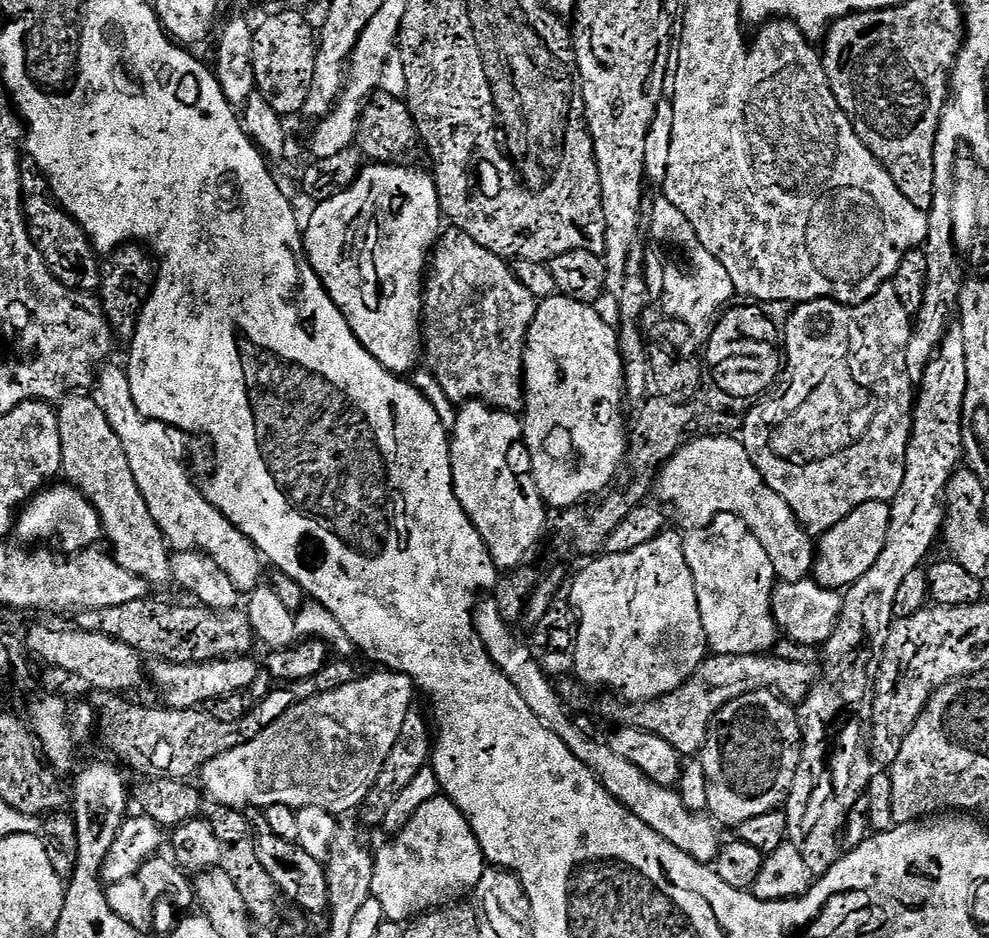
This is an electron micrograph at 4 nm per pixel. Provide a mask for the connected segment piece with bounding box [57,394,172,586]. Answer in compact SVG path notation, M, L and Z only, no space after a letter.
M69 394L57 407L63 475L95 506L101 531L112 544L110 550L117 564L149 585L169 583L172 580L170 545L148 510L120 438L97 401L84 395Z

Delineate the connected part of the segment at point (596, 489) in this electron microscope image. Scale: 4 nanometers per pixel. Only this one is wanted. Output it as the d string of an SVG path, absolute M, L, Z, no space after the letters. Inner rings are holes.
M565 295L545 296L537 303L536 313L528 326L528 339L524 341L524 406L522 409L524 445L528 447L528 457L532 463L532 478L538 486L545 505L551 507L553 504L556 508L572 508L587 496L599 497L617 479L626 460L626 428L624 432L623 422L616 420L620 416L620 399L625 399L626 396L624 358L620 354L617 329L613 325L611 328L595 310L593 305L583 304L582 301L572 300Z

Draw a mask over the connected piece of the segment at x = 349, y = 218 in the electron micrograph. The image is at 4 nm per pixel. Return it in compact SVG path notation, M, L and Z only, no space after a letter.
M400 162L369 163L361 168L360 175L352 185L345 188L344 191L333 191L327 198L319 201L321 204L313 210L308 224L306 220L306 227L302 232L304 250L308 253L310 266L318 274L322 286L330 294L330 298L346 318L350 330L358 338L360 345L386 370L397 374L411 373L417 367L416 355L419 357L422 352L422 313L424 311L424 302L421 299L424 295L422 281L426 276L426 265L429 263L430 253L433 251L434 245L437 243L438 237L442 232L442 227L440 228L442 213L436 182L427 171L424 172L415 172L412 168L403 168Z

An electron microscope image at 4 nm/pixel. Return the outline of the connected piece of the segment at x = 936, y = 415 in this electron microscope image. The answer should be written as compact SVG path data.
M950 366L947 368L946 372L942 372L940 370L936 370L936 368L931 369L928 374L928 379L931 378L928 382L928 386L925 388L924 392L919 393L916 407L913 409L913 421L912 421L912 429L910 431L910 437L908 440L907 452L904 455L904 474L903 474L903 482L902 486L898 490L898 494L895 495L895 498L890 501L889 509L890 509L890 518L888 520L887 526L887 538L884 543L884 548L882 550L882 554L878 556L878 558L874 562L874 566L867 571L866 574L862 574L862 576L855 580L852 584L848 585L842 594L842 611L840 613L840 617L836 624L836 627L831 634L831 638L825 641L822 645L822 651L824 651L824 680L820 681L812 690L811 688L807 691L803 702L799 705L798 708L798 718L801 727L801 735L803 743L807 743L810 746L818 746L821 744L822 740L825 738L826 734L829 732L830 728L835 724L836 720L850 708L854 708L860 705L870 686L869 678L870 678L870 668L875 665L876 657L878 651L881 651L881 648L884 647L886 639L888 639L888 634L891 625L893 624L894 617L896 612L894 612L894 606L896 604L896 600L898 598L898 594L906 580L906 578L917 568L918 564L927 556L930 548L934 544L934 540L938 540L941 530L943 529L944 524L944 513L945 507L942 505L942 499L951 483L951 480L954 476L954 471L952 470L959 464L962 458L962 444L964 442L964 434L962 432L962 412L960 409L956 408L955 404L952 402L948 402L951 400L954 394L954 386L961 382L963 383L963 375L955 374L956 370L954 367Z

